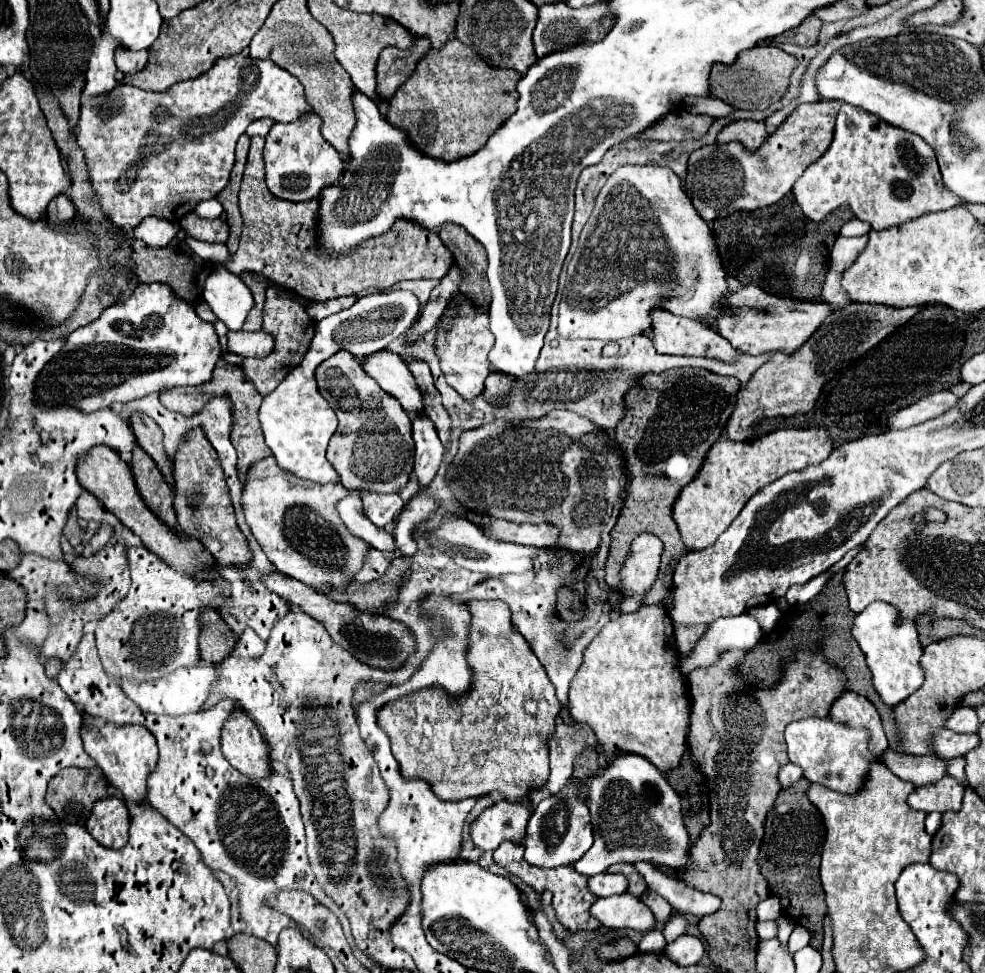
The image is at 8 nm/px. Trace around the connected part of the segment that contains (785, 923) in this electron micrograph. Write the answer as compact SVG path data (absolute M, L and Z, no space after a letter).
M786 917L782 919L776 919L778 921L778 941L782 943L782 945L786 945L788 943L788 937L790 937L790 933L792 933L792 929L794 929L794 923L792 921L788 921Z

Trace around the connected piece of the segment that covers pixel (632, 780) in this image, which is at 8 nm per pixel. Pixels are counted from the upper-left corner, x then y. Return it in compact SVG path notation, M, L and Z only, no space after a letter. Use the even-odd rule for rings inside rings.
M616 753L598 775L586 777L584 787L588 789L588 809L590 809L590 823L594 829L594 845L588 853L578 859L572 867L586 875L604 873L614 863L634 863L634 861L648 861L658 865L668 865L672 869L686 869L688 865L688 833L682 823L680 813L680 797L664 779L664 775L644 757L636 753ZM652 783L660 793L662 799L658 805L668 811L668 817L652 817L650 805L644 801L644 785Z

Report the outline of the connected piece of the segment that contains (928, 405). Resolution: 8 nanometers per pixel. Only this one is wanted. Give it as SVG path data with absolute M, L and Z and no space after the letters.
M940 391L922 397L918 403L894 413L888 417L890 429L906 429L916 423L924 423L928 419L944 415L944 411L950 411L960 403L960 397L954 395L952 391Z

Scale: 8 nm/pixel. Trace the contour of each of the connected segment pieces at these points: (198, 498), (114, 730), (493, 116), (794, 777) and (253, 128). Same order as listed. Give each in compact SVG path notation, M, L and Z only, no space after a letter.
M196 427L182 437L182 443L174 457L174 479L174 507L178 511L178 529L188 537L198 539L216 557L218 569L226 565L246 565L252 555L248 551L246 537L236 525L232 501L224 485L218 455L208 443L202 427Z
M84 719L82 741L86 753L104 771L106 779L124 793L126 801L138 803L146 797L148 775L158 765L158 747L154 735L140 725L108 725L108 721Z
M452 37L444 47L432 49L416 67L416 73L394 93L386 119L408 129L416 147L430 157L460 159L476 153L502 121L516 111L516 81L520 73L494 67L470 45Z
M794 763L784 765L784 767L780 769L780 773L778 773L778 781L780 781L782 789L788 789L788 787L790 787L792 783L796 783L800 777L802 777L802 769L800 769L798 765L794 765Z
M258 119L258 121L250 123L250 127L246 129L246 135L248 135L248 137L256 137L256 135L266 137L268 131L270 131L270 127L272 127L272 123L274 123L272 119Z

